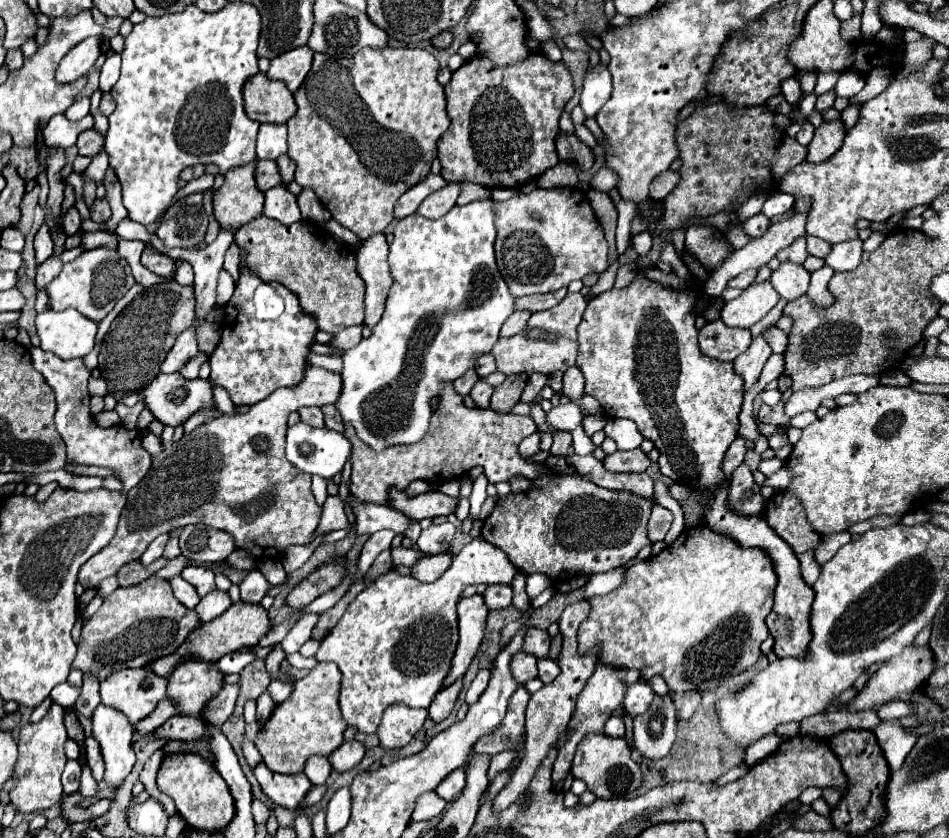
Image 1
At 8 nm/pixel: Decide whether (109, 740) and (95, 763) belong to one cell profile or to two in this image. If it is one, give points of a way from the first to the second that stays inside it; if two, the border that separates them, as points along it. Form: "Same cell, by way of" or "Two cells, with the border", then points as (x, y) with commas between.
Two cells, with the border (91, 732), (93, 732), (93, 736), (96, 738), (96, 741), (98, 741), (98, 743), (100, 744), (101, 752), (104, 758), (104, 780)

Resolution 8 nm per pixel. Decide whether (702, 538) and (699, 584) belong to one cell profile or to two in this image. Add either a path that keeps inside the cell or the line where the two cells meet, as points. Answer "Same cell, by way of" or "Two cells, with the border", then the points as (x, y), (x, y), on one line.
Same cell, by way of (702, 561)

